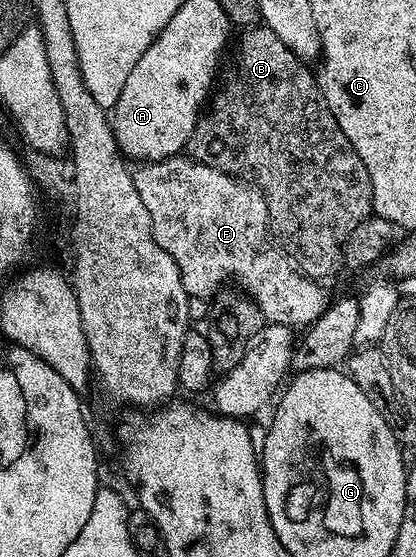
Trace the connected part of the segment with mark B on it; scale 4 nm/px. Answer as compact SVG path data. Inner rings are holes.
M250 26L243 32L246 33L239 38L238 45L236 45L237 40L233 45L233 48L235 47L234 61L230 64L230 73L227 74L222 89L220 89L220 84L217 91L213 93L208 107L199 115L198 125L192 130L192 138L186 144L185 151L191 160L199 160L201 164L212 166L216 170L226 172L229 176L237 176L239 180L244 180L247 184L253 184L255 188L259 188L270 211L270 227L273 235L276 237L277 243L292 257L293 263L311 278L330 276L338 267L340 269L343 267L342 252L346 248L348 234L352 234L352 230L356 230L356 226L360 226L360 222L364 222L364 218L371 215L374 207L372 182L368 178L368 170L364 166L360 154L356 154L352 142L348 142L344 130L340 130L340 126L320 90L315 73L306 69L309 68L307 61L292 54L292 50L288 50L288 46L284 46L284 42L280 42L280 38L276 38L276 34L272 34L270 28Z

